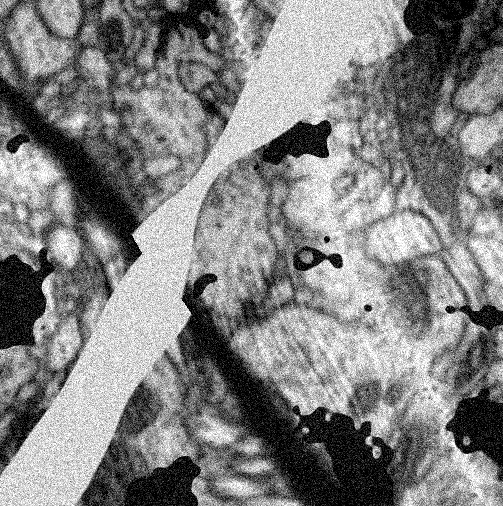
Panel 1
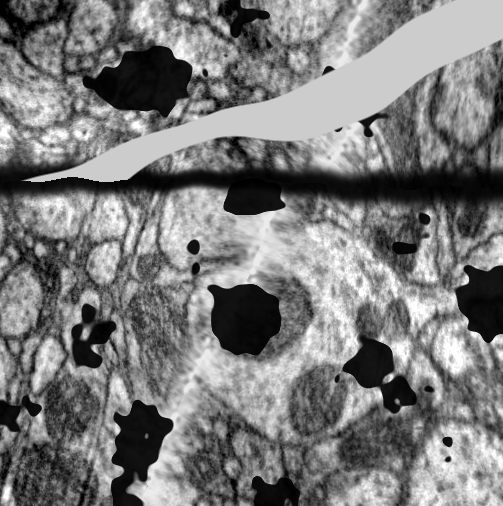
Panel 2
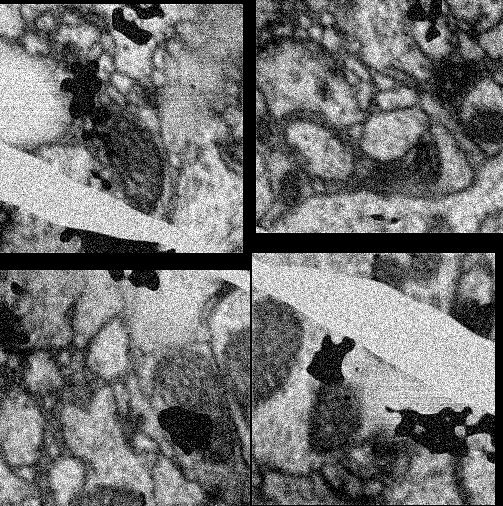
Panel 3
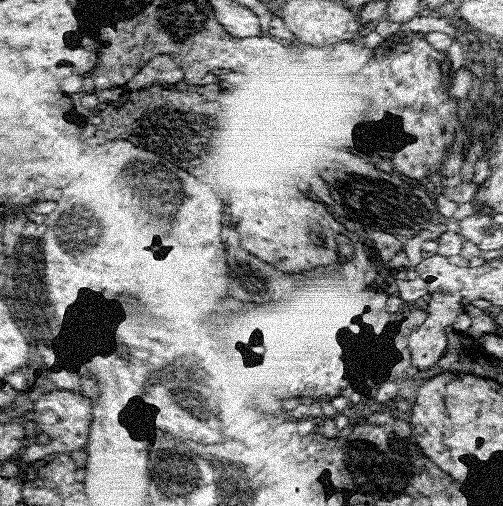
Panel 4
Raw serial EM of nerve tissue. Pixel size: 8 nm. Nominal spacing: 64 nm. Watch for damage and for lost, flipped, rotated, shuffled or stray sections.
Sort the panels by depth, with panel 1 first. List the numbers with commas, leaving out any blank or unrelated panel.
1, 2, 3, 4

